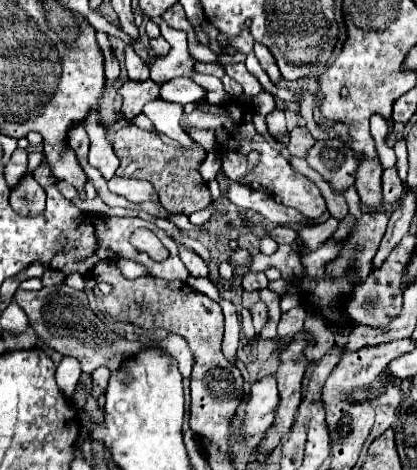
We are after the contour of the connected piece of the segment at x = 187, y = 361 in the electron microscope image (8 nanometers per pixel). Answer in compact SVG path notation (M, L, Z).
M171 334L167 340L161 342L161 346L165 346L165 350L169 350L169 354L173 354L177 358L179 370L181 370L183 378L187 378L191 374L191 368L193 368L193 352L191 352L187 340L183 336Z

